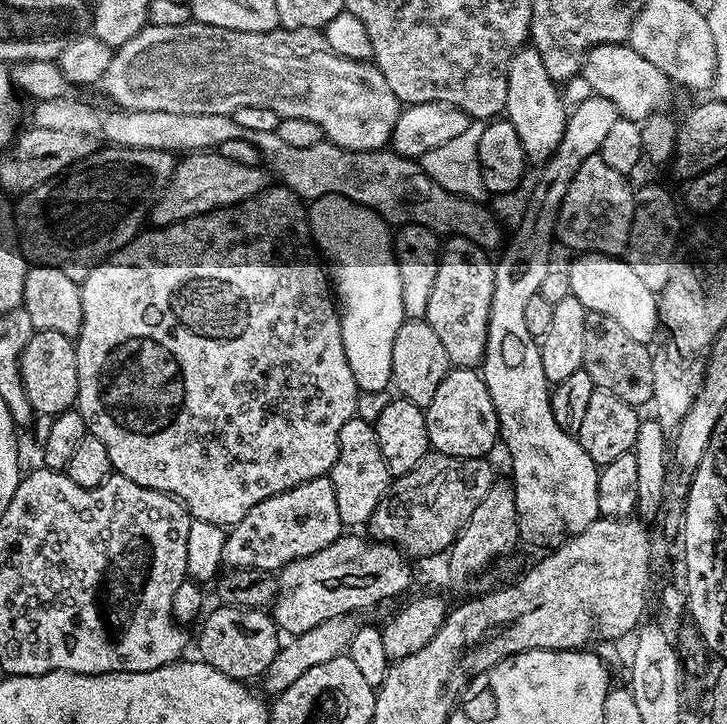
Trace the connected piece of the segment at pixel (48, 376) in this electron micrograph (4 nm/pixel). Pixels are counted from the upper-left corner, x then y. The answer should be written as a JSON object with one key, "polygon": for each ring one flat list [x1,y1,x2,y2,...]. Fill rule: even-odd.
{"polygon":[[58,330,33,331,26,350,20,355,20,377,24,383,26,396,30,398,33,413,40,412,45,418,57,416,59,412,69,411,75,405,78,394,78,358,73,337,58,334]]}

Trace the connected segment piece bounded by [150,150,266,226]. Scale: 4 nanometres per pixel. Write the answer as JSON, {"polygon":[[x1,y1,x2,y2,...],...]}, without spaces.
{"polygon":[[216,150,185,155,172,171,172,178,160,199,153,204,151,223,156,226,178,224,191,216,202,216,205,212,215,212,217,208,226,208,240,204,243,200,250,200,264,191,264,176,266,177,266,172,263,167,230,163]]}

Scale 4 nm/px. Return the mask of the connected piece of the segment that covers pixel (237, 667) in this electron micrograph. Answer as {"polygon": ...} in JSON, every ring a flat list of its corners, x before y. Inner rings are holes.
{"polygon":[[216,606,210,612,199,625,199,659,214,666,214,670,226,674,232,680,252,682,255,676,256,679,263,677,264,671,270,666,270,662,274,662,282,647,282,633,277,628,276,621,267,611,258,608]]}

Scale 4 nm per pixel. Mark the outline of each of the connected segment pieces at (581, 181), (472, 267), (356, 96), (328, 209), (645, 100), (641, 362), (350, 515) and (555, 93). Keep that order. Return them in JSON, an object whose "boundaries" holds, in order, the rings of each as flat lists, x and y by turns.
{"boundaries":[[[599,154,586,158,574,175,562,202,555,230,559,243,564,243,568,248,577,248,575,251,580,254,598,252,606,256,623,257,628,246,634,207,633,189,628,189,624,180,627,180,625,173,606,166]],[[448,236,440,246,438,272,434,274,424,319,442,341,449,365,458,368,479,369,483,362,496,268,493,257,488,256,480,245,461,236]],[[189,22,182,26,154,26,148,24,137,36,130,38,123,46,112,53,110,66,106,66,106,74,102,81,102,89,113,100,115,107,120,110,166,110,166,114,222,114,231,116,240,108,258,106,274,110,283,119,302,118,306,122,314,122,324,132,324,140,336,144,351,152,375,152,383,149,391,141,394,122,398,122,402,105,400,99,386,86,386,78,377,70,375,63,367,60,351,60,342,58,330,50,323,31,314,28,275,28,272,32,243,32,242,30,226,30,222,26,197,24]],[[322,196,311,201,310,227,312,239,330,273,340,313,342,346,346,348,346,362,350,362,356,387,361,393,387,389,392,382,390,354,394,354,394,334,398,334,398,326,406,319,402,310,402,280,398,278,394,240,390,232,388,236,389,225,363,204,356,204,344,196]],[[599,44,588,49,584,55,582,75,590,82,593,93,609,99,617,108,619,115,625,120,643,122,648,116,663,113,672,100,674,85,658,66,653,66,634,50,632,45]],[[588,312,586,318,586,346,582,349,582,362,586,374,590,374,593,385,602,390,610,390,622,402,633,406,647,405,654,394,654,356,649,345,634,342,614,318,606,314]],[[354,418,342,426,342,434,338,434,338,458,332,467,330,479,334,486,334,499,338,501,341,525,367,525,380,499,390,491,388,467,386,458,382,458,382,446,378,446,375,423]],[[522,47,510,58,504,112,518,134,518,142,522,142,522,150,529,165,543,165,558,150,570,112,557,81,546,74,546,66,542,66,542,58,534,47]]]}

